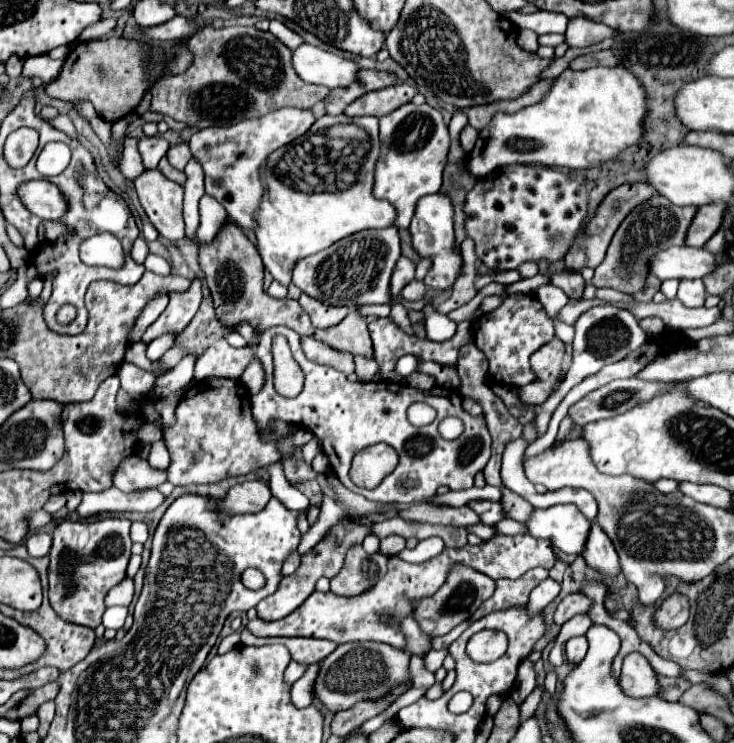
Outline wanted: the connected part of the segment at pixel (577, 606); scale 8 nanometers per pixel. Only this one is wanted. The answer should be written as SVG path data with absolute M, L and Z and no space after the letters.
M569 594L565 596L555 612L555 624L563 626L567 620L571 620L577 614L587 614L591 608L591 598L587 598L585 594Z

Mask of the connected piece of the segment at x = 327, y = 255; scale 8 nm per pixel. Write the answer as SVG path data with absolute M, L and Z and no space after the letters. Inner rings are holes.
M397 228L361 230L337 244L299 260L293 268L293 284L301 292L331 306L363 306L363 304L391 304L389 276L401 256Z

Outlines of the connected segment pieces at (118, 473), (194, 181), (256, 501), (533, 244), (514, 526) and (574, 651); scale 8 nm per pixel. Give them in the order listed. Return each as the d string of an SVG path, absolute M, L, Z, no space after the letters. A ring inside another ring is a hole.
M127 456L121 460L117 470L113 472L113 486L123 492L135 492L145 488L157 488L167 480L165 470L155 470L147 464L147 460L139 456Z
M191 158L189 164L185 166L187 182L185 182L185 238L189 240L199 226L199 200L205 194L203 190L203 170L201 164Z
M263 480L243 482L233 486L221 500L221 510L225 514L249 514L259 512L271 498L271 490Z
M509 164L493 170L485 178L479 178L473 190L467 192L465 212L465 234L475 242L477 260L491 270L515 270L523 262L561 262L567 252L577 244L579 238L587 236L587 188L573 180L569 174L547 166L533 164Z
M507 518L507 520L501 520L501 522L497 522L497 524L493 524L493 528L497 530L495 534L499 536L503 536L503 534L519 534L521 532L521 522L515 522L515 520L511 520L511 518Z
M577 636L567 640L565 644L565 658L571 664L579 664L587 654L587 638L585 636Z

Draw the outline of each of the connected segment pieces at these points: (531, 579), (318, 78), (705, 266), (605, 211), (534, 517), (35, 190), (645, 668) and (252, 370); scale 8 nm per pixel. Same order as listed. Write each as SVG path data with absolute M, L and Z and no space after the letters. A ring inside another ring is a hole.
M533 568L529 572L525 572L521 578L517 580L509 580L509 578L501 578L497 580L497 588L493 592L493 596L489 600L485 600L473 614L471 620L479 620L489 612L495 610L505 610L511 606L525 606L529 600L529 592L549 576L547 570L543 568Z
M301 44L293 52L293 68L307 84L321 84L327 88L349 86L355 80L359 66L337 54L321 50L311 44Z
M671 246L667 250L655 252L649 260L649 274L659 280L669 278L703 278L713 272L713 256L703 248Z
M635 182L635 184L627 184L627 186L619 186L613 192L607 194L607 198L601 202L601 206L597 208L597 214L591 218L589 222L589 236L585 240L579 240L579 246L573 248L573 252L569 252L569 256L565 258L565 270L571 272L579 272L583 268L597 268L601 264L601 260L605 258L607 246L615 234L615 228L625 220L625 216L641 202L645 202L649 196L653 196L657 192L653 192L653 188L649 188L649 184L645 182Z
M555 504L545 510L535 508L523 524L529 536L549 540L565 554L583 554L591 528L591 522L573 504Z
M29 180L19 184L17 198L21 204L41 220L59 220L65 212L65 200L55 184L47 180Z
M637 652L625 656L619 684L621 684L621 690L633 698L659 696L659 690L661 690L657 674L651 668L649 660Z
M253 362L249 366L249 370L245 370L245 376L241 376L241 382L245 384L245 388L253 394L261 384L263 384L263 376L261 376L261 366L257 362Z

